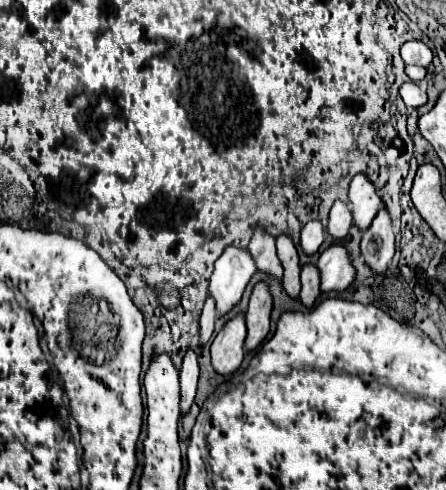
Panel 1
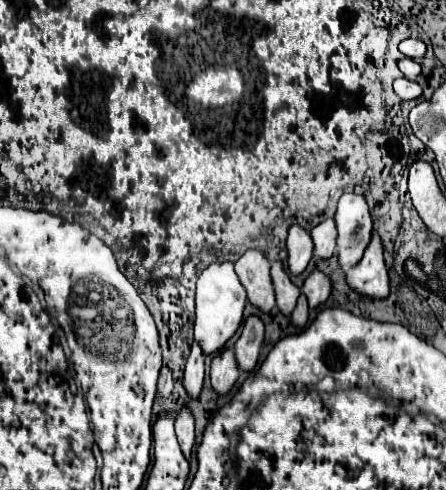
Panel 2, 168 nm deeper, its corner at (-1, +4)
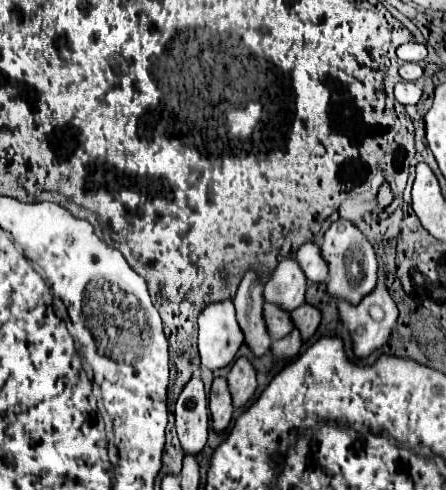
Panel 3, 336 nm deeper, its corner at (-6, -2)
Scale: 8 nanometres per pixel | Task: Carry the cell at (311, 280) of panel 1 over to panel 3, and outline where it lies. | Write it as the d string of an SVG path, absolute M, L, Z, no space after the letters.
M294 330L294 332L290 332L288 336L284 336L282 340L274 340L274 342L272 342L272 352L274 352L274 356L292 358L292 356L296 356L296 354L300 352L302 344L304 344L304 340L302 340L300 332Z

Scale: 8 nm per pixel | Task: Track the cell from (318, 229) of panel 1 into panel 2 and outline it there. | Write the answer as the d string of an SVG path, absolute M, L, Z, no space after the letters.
M291 226L289 238L287 238L287 268L293 276L299 276L305 272L309 260L313 256L313 242L309 238L309 232L301 226Z

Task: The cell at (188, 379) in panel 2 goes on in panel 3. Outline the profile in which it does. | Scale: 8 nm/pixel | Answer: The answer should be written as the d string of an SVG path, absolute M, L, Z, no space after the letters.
M192 376L176 402L176 432L186 454L198 454L208 438L208 398L200 376Z

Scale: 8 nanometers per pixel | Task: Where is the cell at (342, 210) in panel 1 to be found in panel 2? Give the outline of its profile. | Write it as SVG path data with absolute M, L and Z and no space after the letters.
M325 220L323 224L315 226L311 232L313 238L313 258L325 260L331 258L335 252L335 234L333 234L333 220Z

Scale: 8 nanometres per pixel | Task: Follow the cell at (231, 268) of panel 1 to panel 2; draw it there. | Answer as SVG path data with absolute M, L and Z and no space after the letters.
M231 262L211 264L205 268L197 280L197 294L195 294L195 342L201 348L203 356L217 354L227 340L237 332L243 310L247 304L245 290L241 290L241 282L233 270Z

